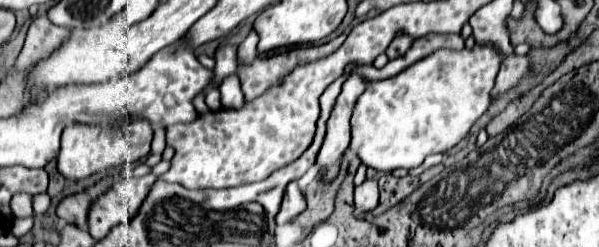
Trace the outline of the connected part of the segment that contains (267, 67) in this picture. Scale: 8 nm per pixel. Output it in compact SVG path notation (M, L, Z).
M339 35L325 45L299 47L299 49L291 49L287 53L257 57L253 61L253 65L239 69L239 79L241 79L245 99L261 97L267 89L271 89L271 85L279 85L283 81L283 77L287 77L287 73L291 73L291 69L295 69L297 65L307 65L309 61L329 57L329 53L333 53L335 49L339 49L343 45L345 37L347 35Z

